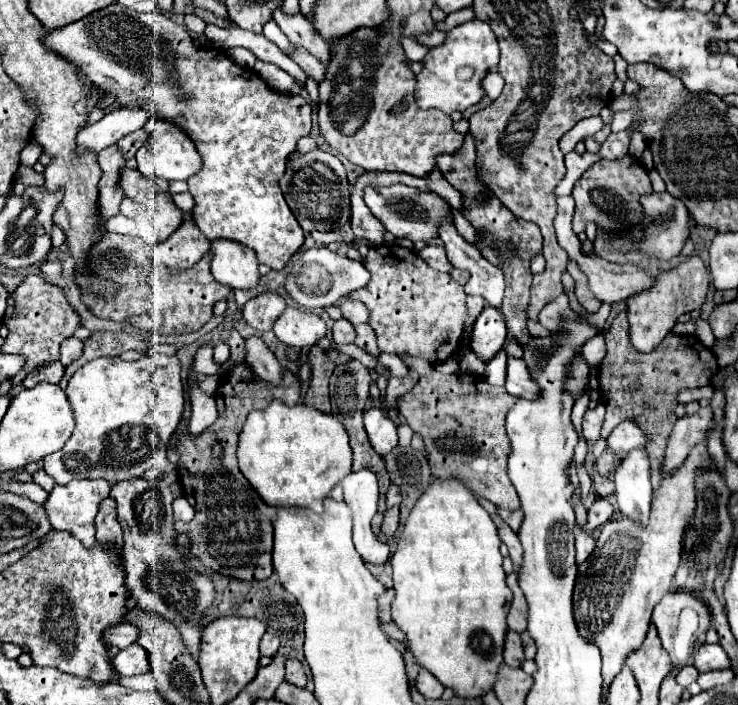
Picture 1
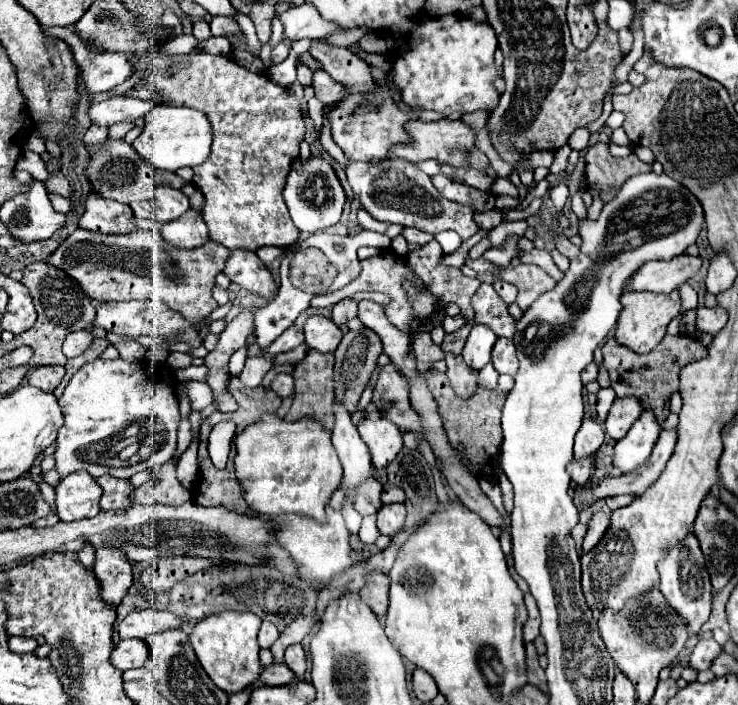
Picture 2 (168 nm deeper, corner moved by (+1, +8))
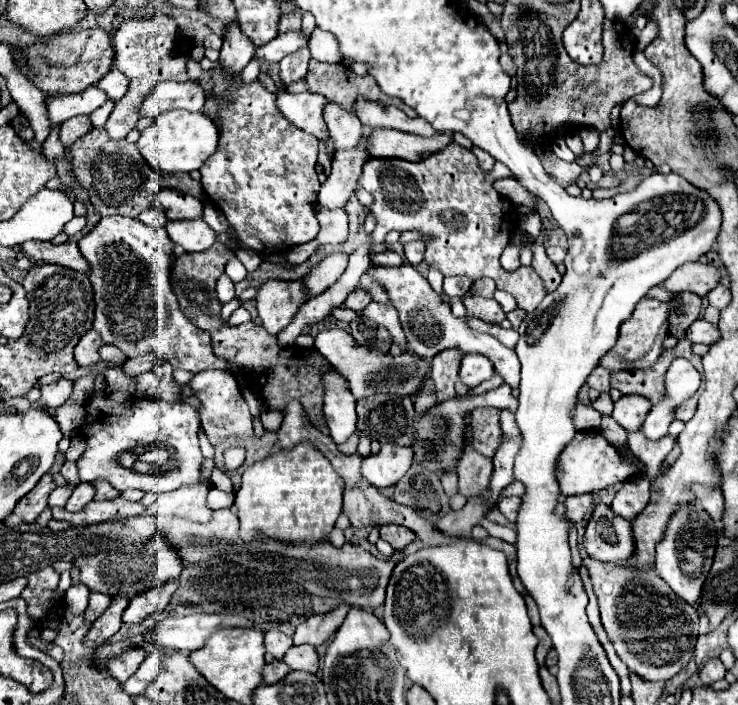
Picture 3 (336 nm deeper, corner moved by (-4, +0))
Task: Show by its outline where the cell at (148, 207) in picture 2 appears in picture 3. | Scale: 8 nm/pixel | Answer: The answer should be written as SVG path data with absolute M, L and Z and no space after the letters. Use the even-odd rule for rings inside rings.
M152 204L150 208L146 208L140 216L138 216L140 222L152 226L152 228L164 228L166 226L166 216L164 216L164 210L158 206L158 204Z

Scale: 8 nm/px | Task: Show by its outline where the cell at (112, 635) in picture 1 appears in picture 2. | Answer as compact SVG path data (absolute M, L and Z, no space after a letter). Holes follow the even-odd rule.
M147 608L147 610L137 610L137 612L131 612L129 616L125 616L123 622L119 624L119 636L145 640L147 636L151 636L155 632L175 630L181 626L183 626L183 622L177 614L167 612L167 610Z

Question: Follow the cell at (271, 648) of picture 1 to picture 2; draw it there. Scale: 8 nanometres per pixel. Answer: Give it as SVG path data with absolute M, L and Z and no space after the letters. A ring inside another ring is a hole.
M265 620L261 624L261 632L259 632L259 646L261 648L271 648L277 638L279 638L279 630L275 628L275 624L271 624L271 622Z

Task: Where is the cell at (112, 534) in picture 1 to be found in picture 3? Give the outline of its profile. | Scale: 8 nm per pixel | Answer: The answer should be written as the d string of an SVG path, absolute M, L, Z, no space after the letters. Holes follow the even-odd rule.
M116 596L112 598L110 606L98 616L98 620L92 624L92 630L88 632L88 644L104 644L112 634L116 634L122 626L122 614L128 608L130 598Z

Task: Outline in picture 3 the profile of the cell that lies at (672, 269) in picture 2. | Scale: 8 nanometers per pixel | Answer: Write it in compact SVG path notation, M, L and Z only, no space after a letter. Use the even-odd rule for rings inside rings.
M686 262L662 286L674 294L694 292L698 296L706 296L706 292L718 284L718 278L720 274L714 266L702 262Z

